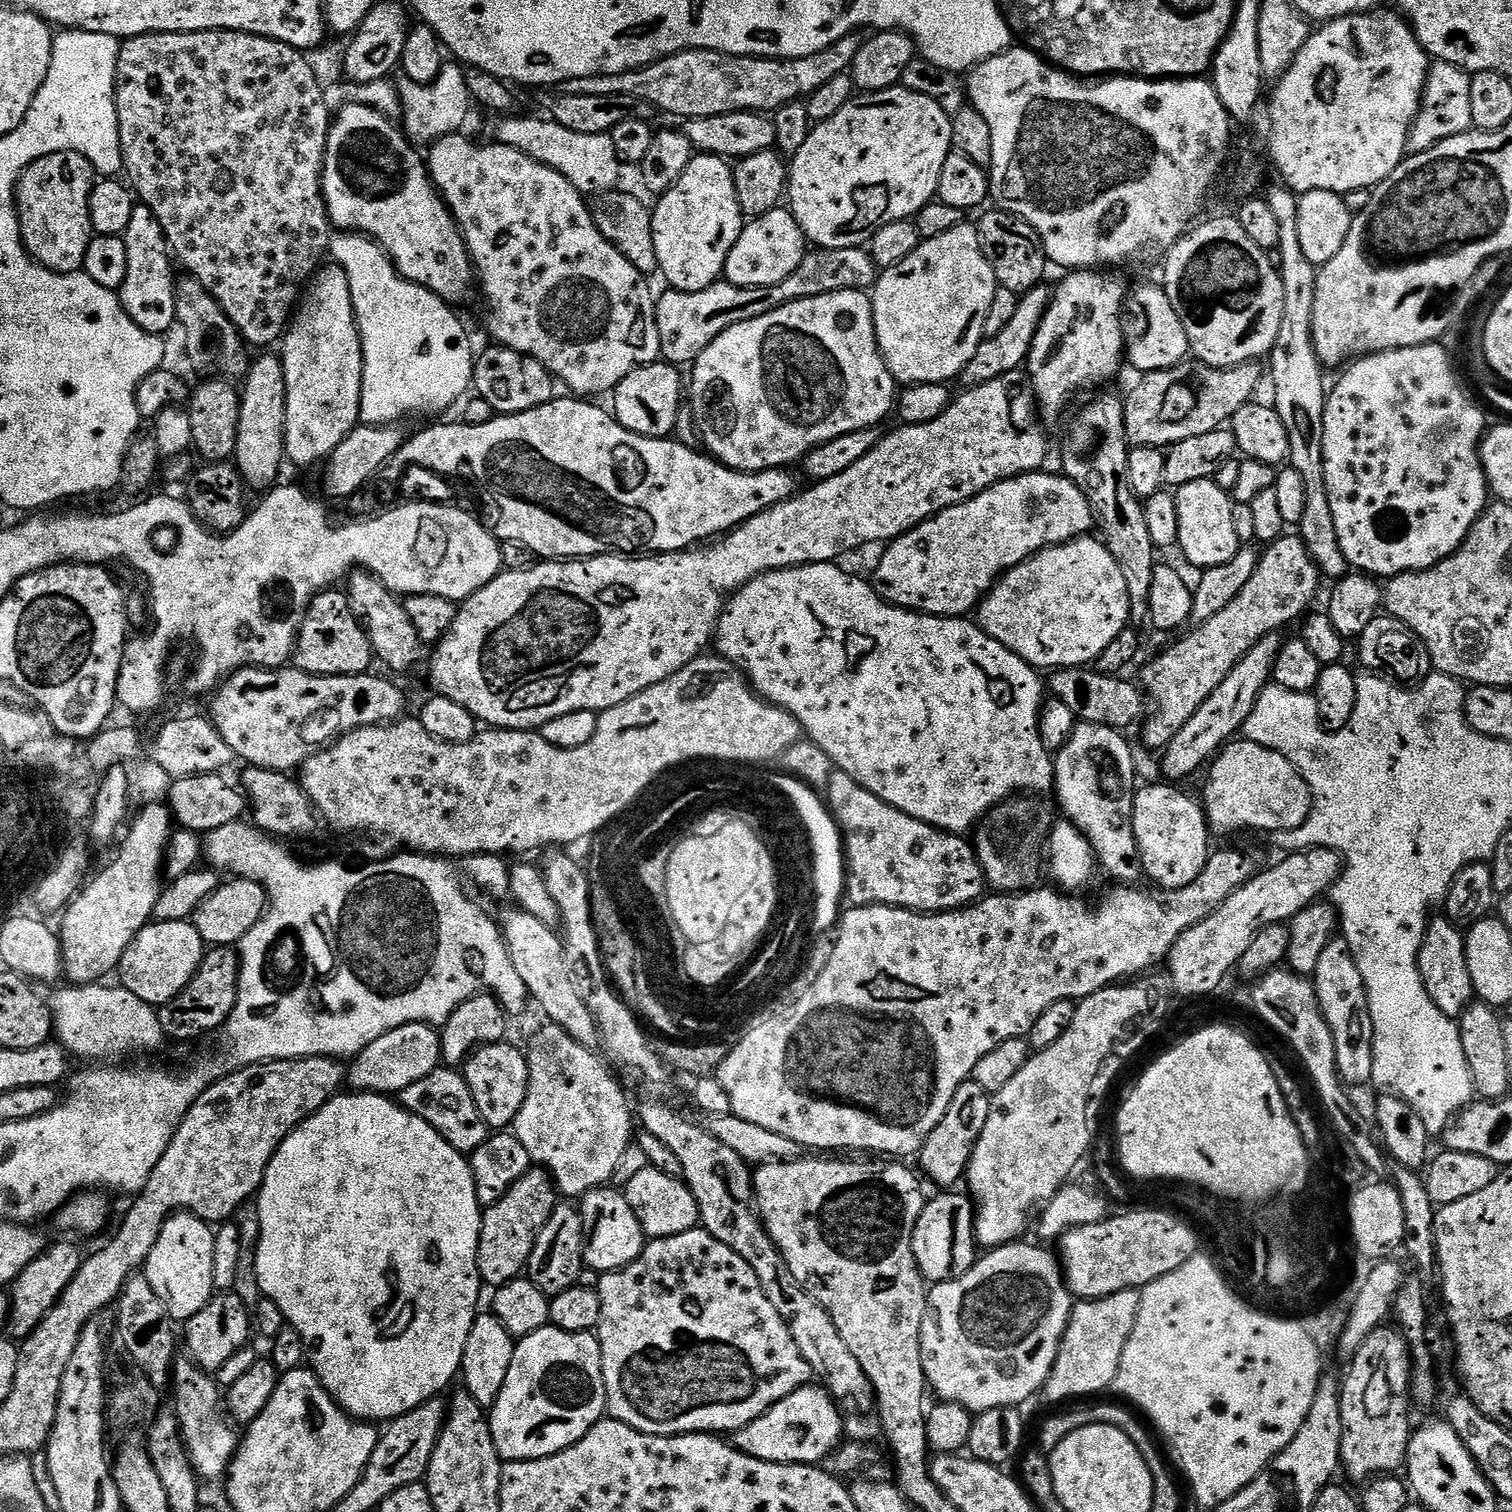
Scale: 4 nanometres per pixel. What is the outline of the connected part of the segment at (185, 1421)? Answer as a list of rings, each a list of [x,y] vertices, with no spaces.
[[[183,1359],[175,1361],[174,1371],[170,1376],[170,1389],[176,1395],[174,1413],[180,1426],[180,1438],[184,1441],[197,1477],[204,1482],[216,1480],[219,1476],[221,1479],[232,1465],[232,1457],[236,1455],[238,1432],[236,1436],[237,1429],[230,1423],[222,1407],[220,1385],[209,1373],[193,1364],[191,1359]]]

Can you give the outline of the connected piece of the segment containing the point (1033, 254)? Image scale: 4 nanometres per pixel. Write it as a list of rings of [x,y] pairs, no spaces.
[[[991,211],[978,220],[976,232],[980,235],[980,245],[996,275],[997,285],[1006,290],[1014,290],[1017,294],[1028,292],[1043,281],[1040,279],[1044,271],[1050,268],[1042,238],[1036,233],[1036,228],[1022,218],[1009,212]]]

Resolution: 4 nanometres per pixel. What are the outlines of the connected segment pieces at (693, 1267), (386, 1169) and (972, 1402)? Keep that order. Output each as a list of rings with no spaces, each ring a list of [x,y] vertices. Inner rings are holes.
[[[697,1226],[689,1232],[674,1234],[670,1238],[649,1239],[637,1260],[617,1272],[603,1273],[599,1280],[598,1291],[602,1302],[602,1314],[598,1325],[598,1339],[608,1399],[606,1412],[611,1419],[626,1422],[626,1426],[634,1430],[655,1436],[682,1436],[685,1432],[734,1434],[739,1428],[744,1428],[770,1411],[775,1404],[782,1402],[782,1398],[794,1394],[794,1390],[804,1387],[813,1379],[810,1366],[806,1366],[806,1359],[798,1350],[798,1346],[794,1346],[788,1321],[782,1314],[778,1314],[778,1310],[774,1310],[770,1298],[766,1298],[762,1282],[758,1282],[758,1274],[754,1274],[754,1270],[750,1270],[750,1266],[746,1266],[746,1261],[738,1258],[738,1254],[734,1254],[730,1246],[718,1242],[718,1238],[704,1231],[703,1227]]]
[[[356,1092],[348,1094],[352,1096],[344,1096],[345,1094],[337,1094],[332,1099],[327,1100],[324,1105],[318,1109],[313,1116],[309,1116],[307,1120],[301,1122],[292,1131],[287,1138],[280,1144],[280,1149],[274,1154],[274,1158],[268,1164],[268,1169],[264,1175],[264,1185],[260,1187],[258,1193],[258,1207],[260,1210],[260,1241],[256,1247],[256,1278],[261,1293],[267,1299],[272,1300],[278,1306],[278,1310],[282,1310],[285,1321],[292,1324],[298,1330],[298,1334],[302,1334],[302,1342],[304,1343],[304,1351],[306,1353],[307,1367],[312,1369],[312,1373],[320,1379],[322,1385],[329,1394],[335,1404],[348,1413],[349,1416],[365,1422],[391,1422],[397,1420],[402,1414],[406,1414],[410,1410],[414,1410],[418,1406],[422,1406],[428,1400],[439,1397],[440,1391],[451,1382],[457,1379],[460,1372],[460,1363],[462,1362],[462,1354],[466,1346],[466,1338],[470,1338],[470,1326],[474,1326],[478,1315],[476,1307],[480,1304],[480,1288],[482,1289],[482,1281],[480,1271],[478,1270],[478,1242],[480,1241],[480,1217],[482,1215],[482,1205],[478,1202],[476,1191],[474,1190],[474,1178],[472,1177],[471,1163],[466,1159],[465,1153],[456,1152],[454,1146],[450,1146],[438,1134],[438,1130],[434,1130],[434,1126],[430,1126],[422,1118],[418,1118],[414,1114],[410,1114],[407,1110],[400,1107],[395,1099],[389,1098],[387,1095],[379,1092]]]
[[[1013,1242],[1003,1244],[1000,1248],[985,1251],[972,1265],[972,1269],[966,1274],[962,1274],[953,1280],[941,1280],[933,1283],[927,1289],[928,1305],[922,1318],[922,1330],[920,1331],[920,1349],[922,1350],[922,1366],[924,1367],[924,1379],[927,1387],[937,1392],[941,1401],[949,1400],[958,1406],[968,1409],[973,1414],[979,1414],[986,1410],[995,1408],[1010,1408],[1013,1406],[1024,1406],[1024,1403],[1032,1395],[1039,1393],[1043,1389],[1044,1383],[1048,1380],[1050,1370],[1056,1361],[1056,1355],[1060,1349],[1060,1343],[1064,1337],[1064,1331],[1068,1325],[1068,1320],[1072,1316],[1072,1305],[1074,1297],[1068,1291],[1068,1286],[1064,1282],[1064,1273],[1060,1266],[1060,1261],[1055,1255],[1052,1256],[1044,1248],[1035,1248],[1032,1244],[1025,1242]]]

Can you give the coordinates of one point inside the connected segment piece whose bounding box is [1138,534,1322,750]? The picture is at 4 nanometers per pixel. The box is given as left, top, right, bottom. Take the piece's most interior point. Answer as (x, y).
(1286, 578)

